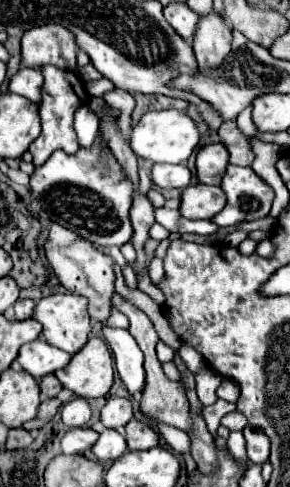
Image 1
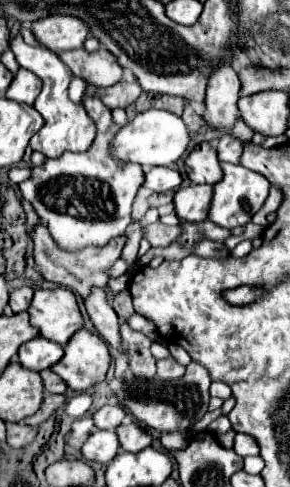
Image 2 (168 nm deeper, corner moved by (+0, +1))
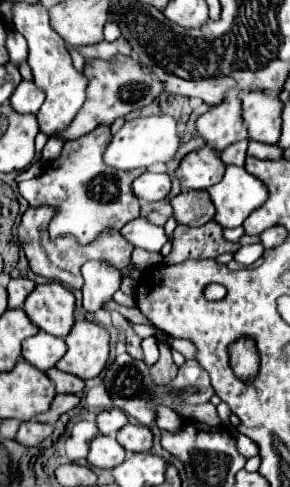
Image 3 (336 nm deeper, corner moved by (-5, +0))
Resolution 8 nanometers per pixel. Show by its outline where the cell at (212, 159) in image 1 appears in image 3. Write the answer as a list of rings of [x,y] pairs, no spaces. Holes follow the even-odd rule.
[[[201,147],[181,159],[175,177],[187,189],[207,189],[223,177],[223,167],[219,153],[211,151],[211,147]]]

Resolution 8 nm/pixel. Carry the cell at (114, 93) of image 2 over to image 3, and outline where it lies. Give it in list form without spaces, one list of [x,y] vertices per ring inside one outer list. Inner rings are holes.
[[[117,55],[109,61],[91,59],[85,63],[83,71],[85,71],[85,77],[89,77],[87,99],[79,109],[79,113],[75,115],[75,119],[71,121],[71,125],[65,131],[57,133],[61,139],[79,139],[81,135],[91,133],[99,125],[111,125],[111,121],[115,121],[117,117],[125,117],[127,113],[149,105],[155,97],[163,93],[163,83],[157,77],[145,73],[141,63],[133,57]]]

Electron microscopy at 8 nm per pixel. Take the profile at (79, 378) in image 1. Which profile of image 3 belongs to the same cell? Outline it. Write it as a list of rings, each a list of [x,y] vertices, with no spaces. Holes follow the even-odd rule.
[[[79,319],[65,337],[65,343],[69,349],[55,365],[57,369],[79,375],[85,381],[97,377],[103,371],[109,357],[107,329],[89,319]]]

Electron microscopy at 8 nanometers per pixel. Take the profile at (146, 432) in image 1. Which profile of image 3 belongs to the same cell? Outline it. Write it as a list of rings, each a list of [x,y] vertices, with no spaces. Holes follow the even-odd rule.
[[[127,423],[123,429],[119,429],[117,441],[125,451],[149,451],[153,445],[153,435],[143,425]]]

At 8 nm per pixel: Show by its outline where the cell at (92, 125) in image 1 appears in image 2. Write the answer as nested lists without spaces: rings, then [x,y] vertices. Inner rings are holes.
[[[74,76],[72,82],[70,82],[70,100],[72,100],[74,104],[80,104],[82,96],[84,96],[84,90],[86,90],[86,82],[84,82],[82,78]]]

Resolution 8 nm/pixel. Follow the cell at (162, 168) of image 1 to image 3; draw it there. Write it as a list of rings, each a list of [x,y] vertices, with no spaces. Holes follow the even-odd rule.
[[[149,173],[139,175],[133,185],[133,195],[141,201],[161,201],[171,191],[171,177],[167,173]]]

